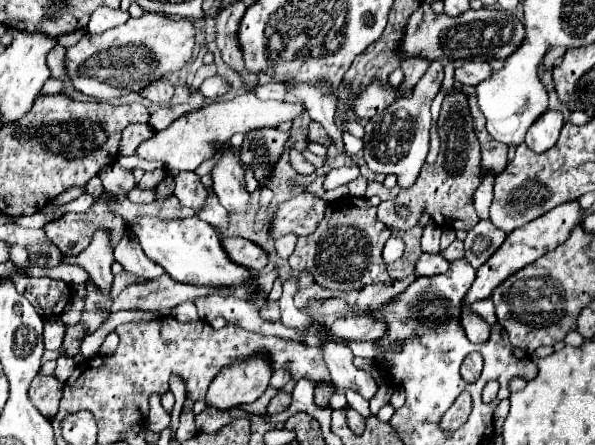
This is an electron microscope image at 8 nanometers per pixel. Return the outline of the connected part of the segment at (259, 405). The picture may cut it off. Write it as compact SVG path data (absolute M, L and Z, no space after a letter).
M268 387L264 393L262 393L262 397L258 397L254 403L248 403L248 405L240 405L240 409L242 411L252 411L252 413L256 413L256 415L266 415L266 407L268 407L268 403L270 403L270 399L274 397L274 393L278 393L278 389L276 387Z

